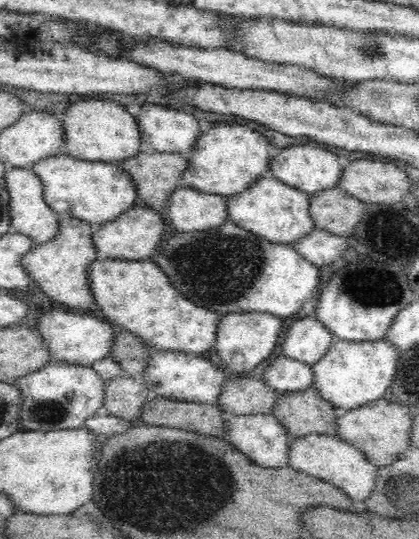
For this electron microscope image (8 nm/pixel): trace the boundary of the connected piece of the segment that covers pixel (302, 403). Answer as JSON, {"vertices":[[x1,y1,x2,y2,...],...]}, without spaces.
{"vertices":[[313,387,278,395,271,413,291,438,313,433,335,435,335,407]]}

